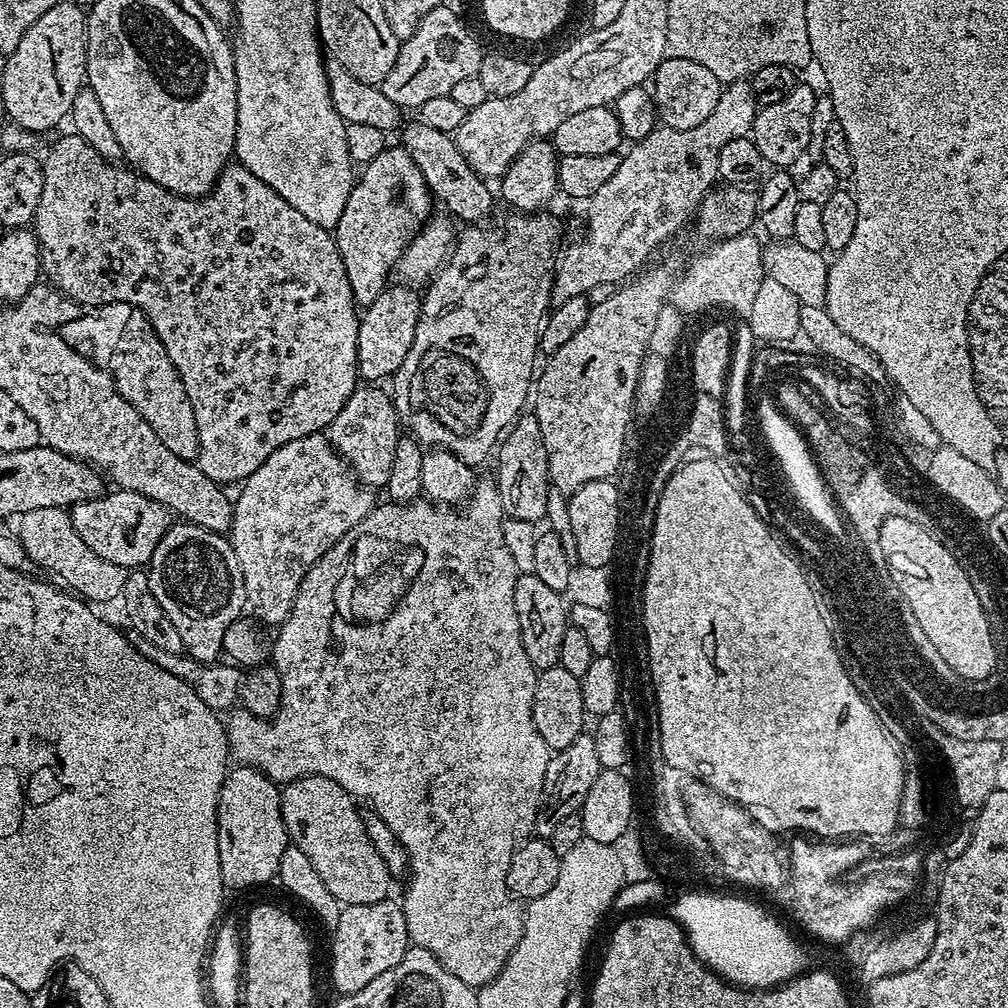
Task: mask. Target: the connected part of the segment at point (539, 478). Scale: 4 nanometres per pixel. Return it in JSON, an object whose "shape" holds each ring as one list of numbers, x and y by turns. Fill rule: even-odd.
{"shape":[[521,414,505,431,498,444,500,465,496,468,494,483,505,517,539,525,546,517,546,498,550,481,548,479,548,455,546,442,542,442,542,426,534,414]]}

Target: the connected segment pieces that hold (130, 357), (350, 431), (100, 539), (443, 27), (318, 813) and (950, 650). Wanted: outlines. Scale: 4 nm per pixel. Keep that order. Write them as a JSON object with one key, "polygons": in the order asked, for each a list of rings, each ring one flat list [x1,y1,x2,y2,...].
{"polygons":[[[126,302,101,304,85,312,88,312,85,316,73,315,65,319,58,328,60,337,112,375,118,394,150,422,150,430,162,438,170,451,183,460,195,461,200,455,200,447,194,406,190,406,186,386,146,314,138,306]],[[357,386,326,432,336,452,356,473,357,480,373,490,383,489,387,485,394,466,394,450,402,435,402,425,392,405,391,395,380,388,383,387]],[[112,490,93,500,73,504,70,515,78,536,98,558,106,558,106,562,129,570,139,569,151,561,162,534,174,523,173,513,158,501,123,490]],[[441,6,430,10,430,14,422,18,419,30,401,43,394,70,386,74,378,87,401,110,419,110,422,102,430,98,448,96,460,79,479,76,484,53,485,49,480,48,471,30,460,21,459,14,452,8]],[[299,776,280,788,282,822,288,831,290,843,298,846,306,858,310,858,314,870,318,870,318,878,326,882,326,890,330,890,341,905,382,902,389,899,388,887,394,884,394,878,386,870,386,862,382,862,378,850,374,850,374,842,370,842,366,836,364,817,361,809,356,809,356,804,357,801,342,786,338,786,338,782,321,776]],[[912,516,886,518,880,531,882,553,898,590,931,644,942,654,943,661,962,678,983,682,992,675,998,663,998,651,988,644,988,624,984,624,984,616,980,616,980,604,976,604,968,580,964,580,967,570,962,566,956,568,952,556,948,556,936,540,928,540,928,536,920,532,923,526]]]}

